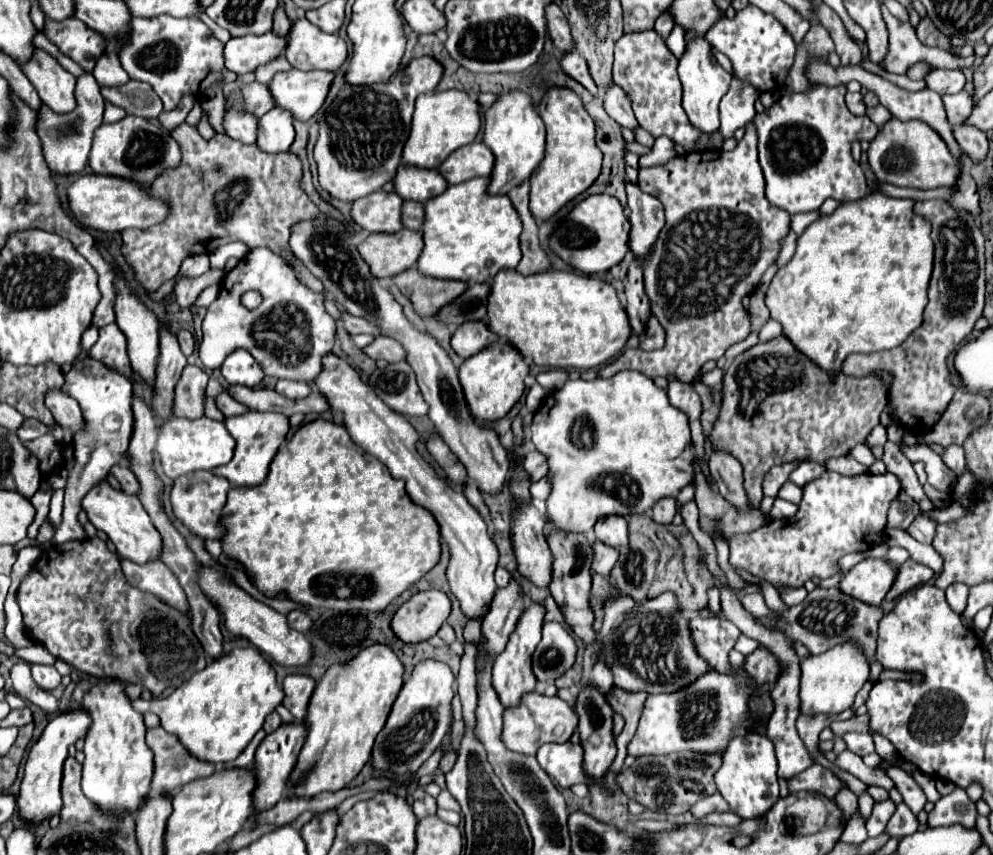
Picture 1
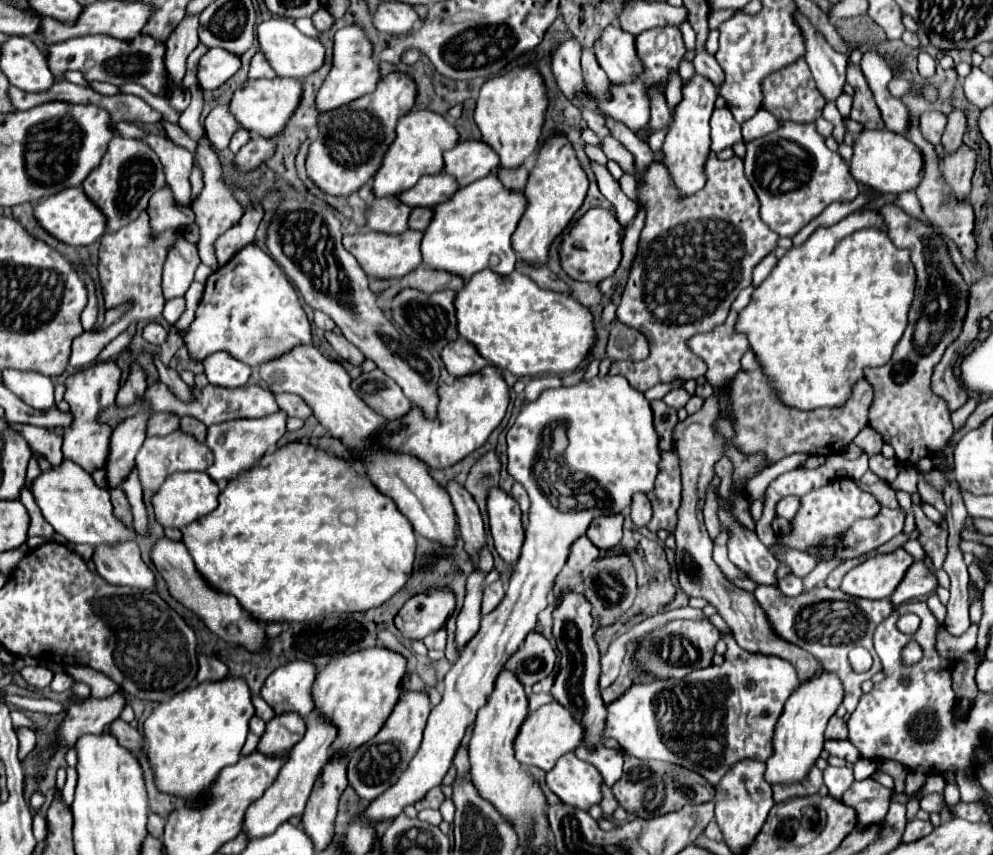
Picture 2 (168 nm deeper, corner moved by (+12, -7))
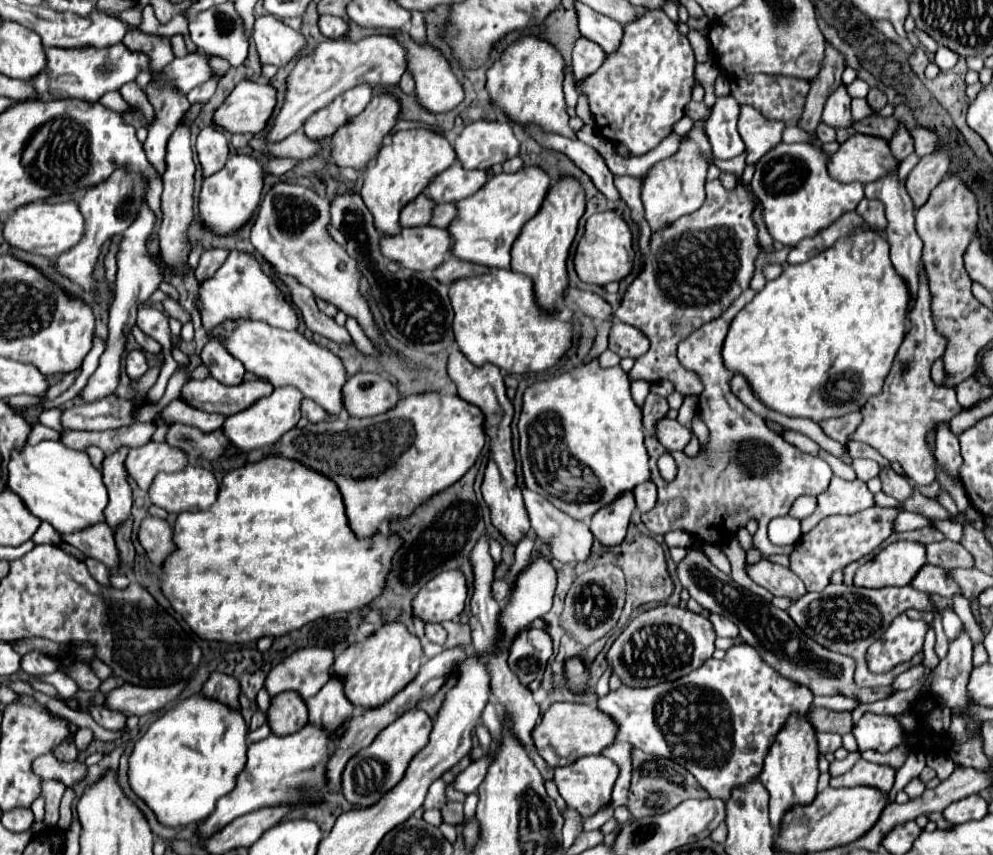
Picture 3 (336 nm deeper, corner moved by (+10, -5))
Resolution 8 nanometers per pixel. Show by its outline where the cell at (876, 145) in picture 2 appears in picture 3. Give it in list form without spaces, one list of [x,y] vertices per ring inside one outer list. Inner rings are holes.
[[[850,135],[836,153],[828,157],[828,173],[842,183],[872,183],[896,167],[888,141],[868,135]]]

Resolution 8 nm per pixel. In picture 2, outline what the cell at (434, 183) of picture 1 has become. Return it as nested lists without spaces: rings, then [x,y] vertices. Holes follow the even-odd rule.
[[[438,173],[422,177],[412,189],[402,191],[396,197],[410,207],[434,207],[438,203],[444,203],[450,195],[454,195],[456,189],[458,183],[454,183],[454,179]]]

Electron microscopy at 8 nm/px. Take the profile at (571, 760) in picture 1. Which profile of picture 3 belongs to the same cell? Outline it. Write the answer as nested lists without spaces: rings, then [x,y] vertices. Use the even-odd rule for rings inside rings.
[[[596,755],[596,757],[582,757],[580,761],[574,761],[572,765],[556,769],[554,781],[556,781],[558,793],[566,801],[566,805],[576,809],[586,819],[610,803],[610,793],[618,779],[618,773],[620,773],[620,769],[614,761],[610,761],[604,755]]]

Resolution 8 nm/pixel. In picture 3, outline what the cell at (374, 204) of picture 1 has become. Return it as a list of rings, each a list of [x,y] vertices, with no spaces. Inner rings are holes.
[[[426,195],[416,197],[414,201],[410,201],[402,213],[400,213],[400,225],[402,227],[418,227],[418,225],[428,225],[432,219],[432,211],[434,211],[436,203],[432,199],[428,199]]]

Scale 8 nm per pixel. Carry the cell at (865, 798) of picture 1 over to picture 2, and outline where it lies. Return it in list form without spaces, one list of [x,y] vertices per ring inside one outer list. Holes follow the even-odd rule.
[[[860,759],[860,761],[854,765],[854,779],[856,779],[856,781],[864,781],[864,779],[868,779],[874,771],[876,771],[876,761],[872,761],[872,759]]]

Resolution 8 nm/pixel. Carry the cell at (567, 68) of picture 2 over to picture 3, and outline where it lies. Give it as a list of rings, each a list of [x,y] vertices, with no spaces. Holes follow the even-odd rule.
[[[646,11],[638,15],[632,23],[626,23],[624,35],[620,41],[620,47],[614,51],[614,55],[608,55],[602,63],[602,67],[590,75],[578,91],[588,95],[592,115],[596,115],[596,125],[604,139],[610,143],[622,143],[630,157],[644,155],[652,151],[664,137],[668,137],[674,129],[674,125],[682,119],[684,107],[692,99],[692,87],[694,87],[694,53],[684,35],[678,33],[678,27],[674,21],[668,19],[664,11]]]

